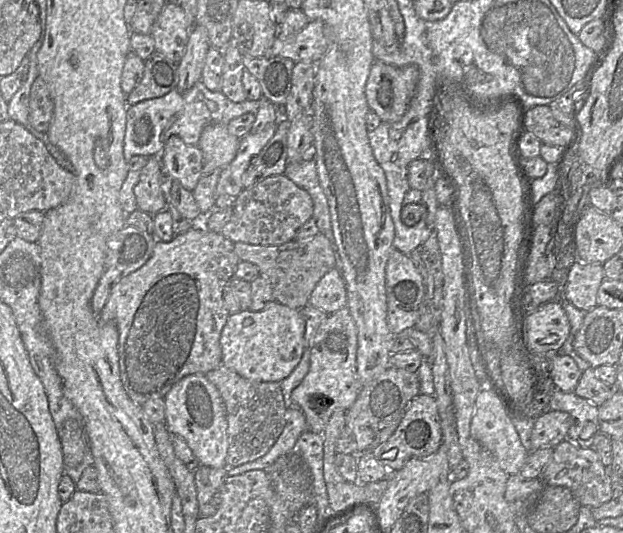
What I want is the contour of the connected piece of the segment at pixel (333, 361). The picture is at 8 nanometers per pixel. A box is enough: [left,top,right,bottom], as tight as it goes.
[291,308,362,434]

